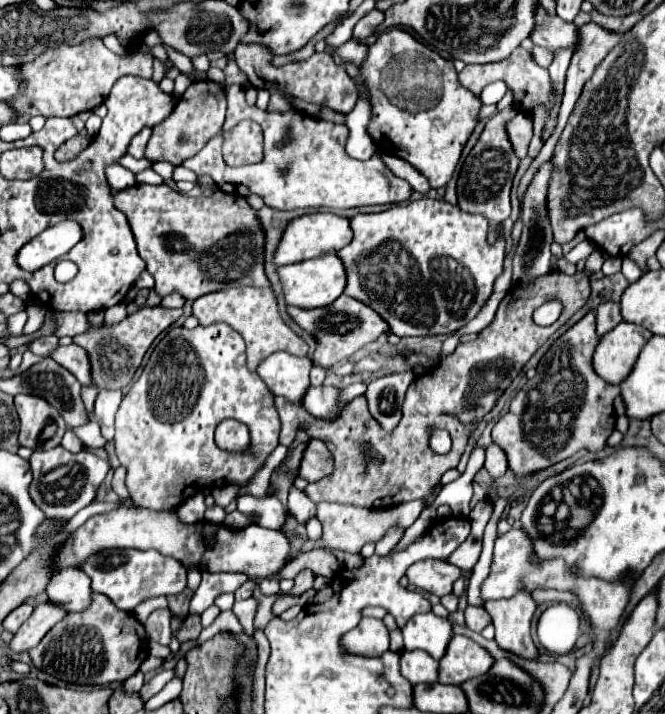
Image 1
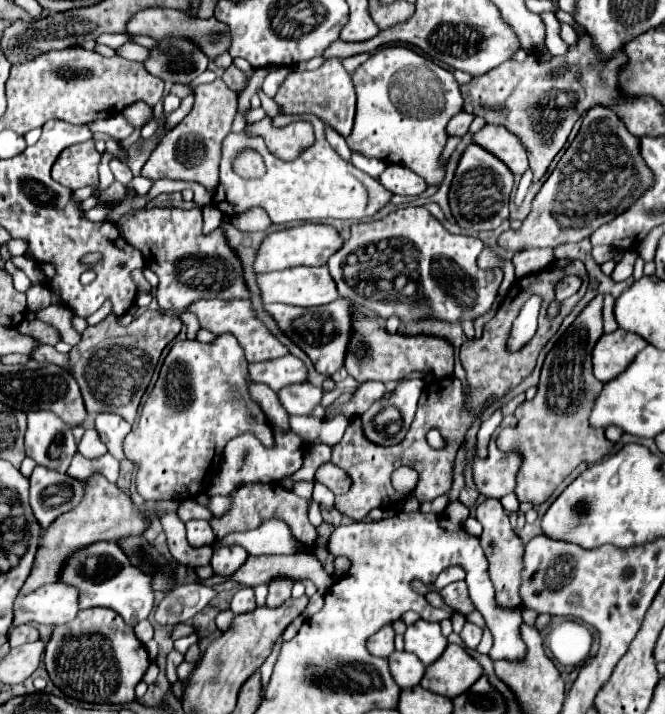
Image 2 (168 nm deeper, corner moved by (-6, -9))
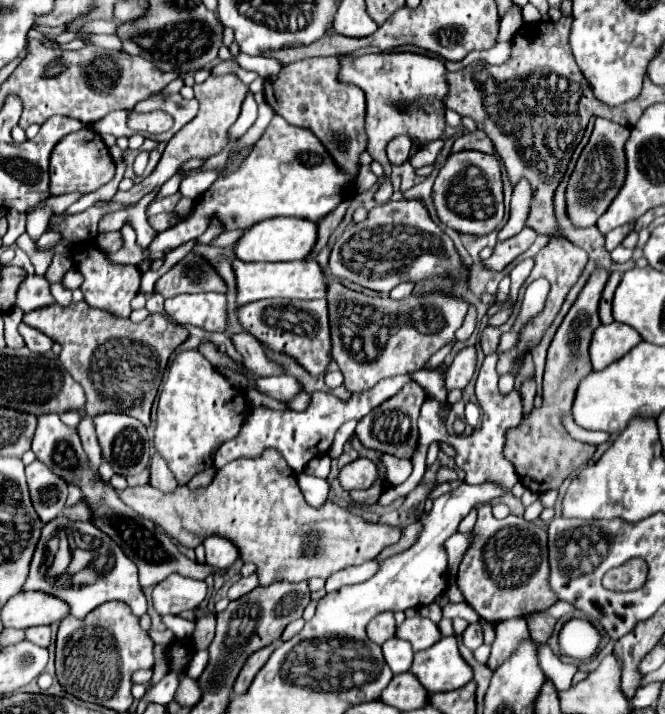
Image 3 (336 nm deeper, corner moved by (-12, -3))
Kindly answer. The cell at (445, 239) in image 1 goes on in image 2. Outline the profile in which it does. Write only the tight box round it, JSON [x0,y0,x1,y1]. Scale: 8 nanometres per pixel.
[328,206,502,322]

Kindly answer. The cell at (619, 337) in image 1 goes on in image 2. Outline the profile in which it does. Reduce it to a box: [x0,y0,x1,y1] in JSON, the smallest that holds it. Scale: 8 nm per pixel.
[592,328,648,382]

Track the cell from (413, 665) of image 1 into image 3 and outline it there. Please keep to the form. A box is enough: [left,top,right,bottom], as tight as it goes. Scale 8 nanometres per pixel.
[382,638,414,674]

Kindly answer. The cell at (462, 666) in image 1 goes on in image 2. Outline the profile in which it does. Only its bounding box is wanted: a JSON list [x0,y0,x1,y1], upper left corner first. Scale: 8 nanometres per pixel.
[422,644,484,698]

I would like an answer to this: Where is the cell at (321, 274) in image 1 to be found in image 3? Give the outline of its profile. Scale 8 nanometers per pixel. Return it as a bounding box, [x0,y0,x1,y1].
[232,260,326,306]

